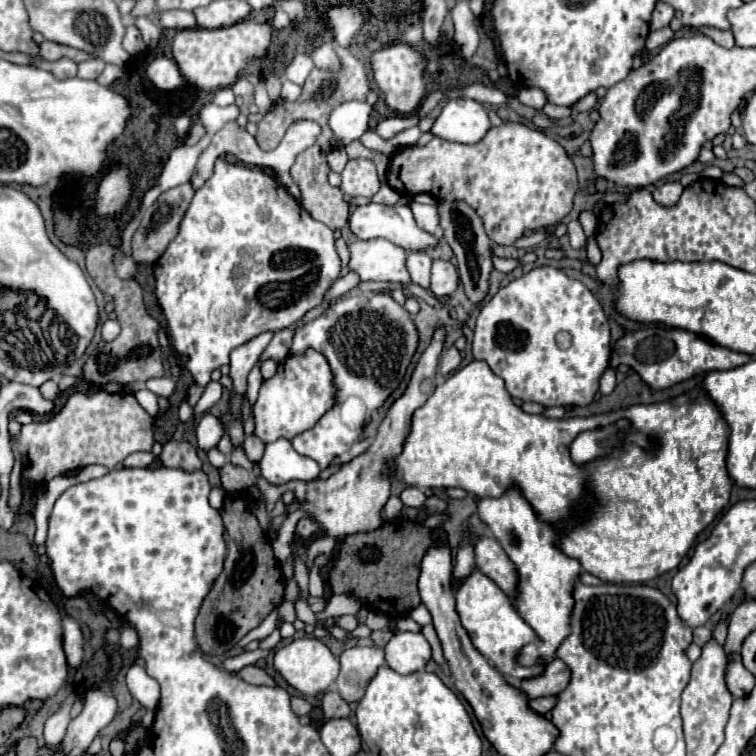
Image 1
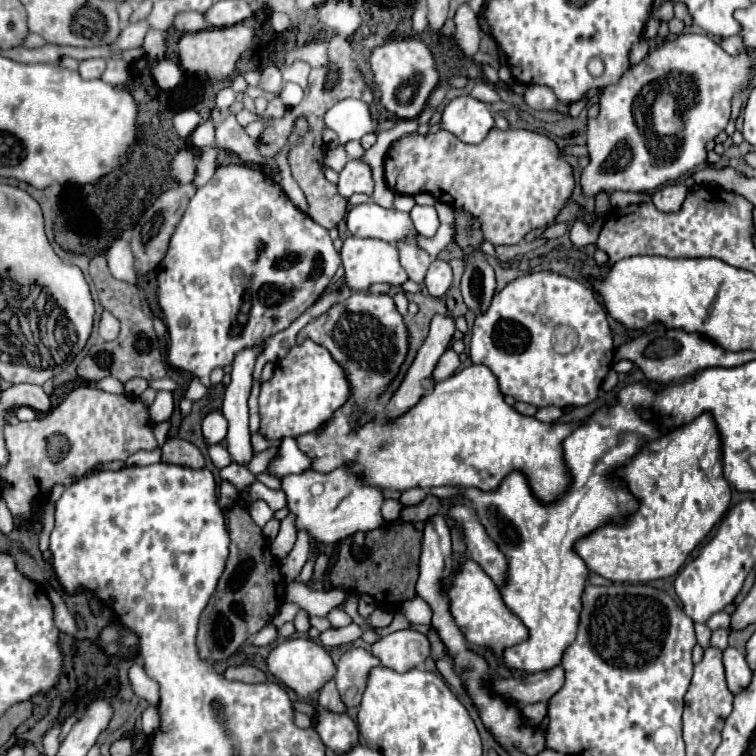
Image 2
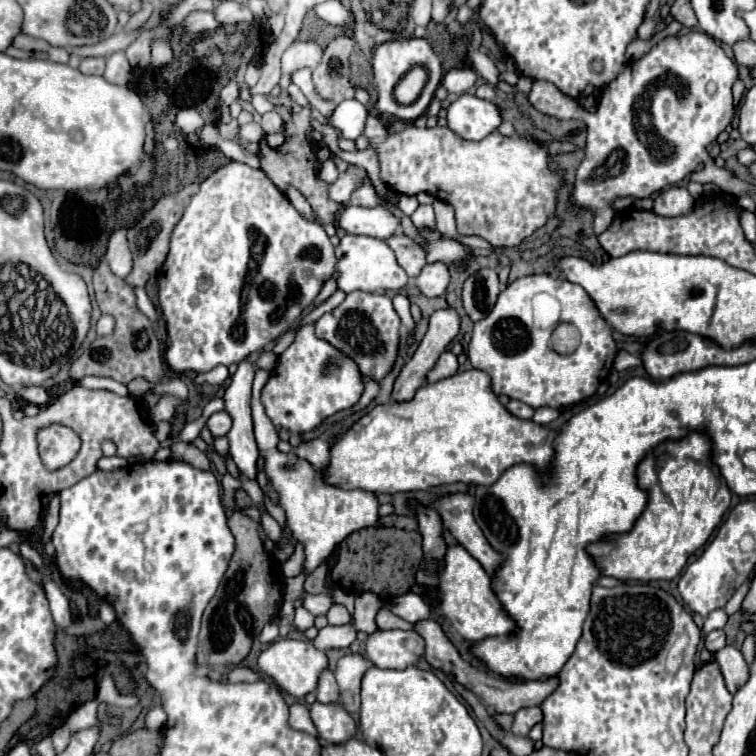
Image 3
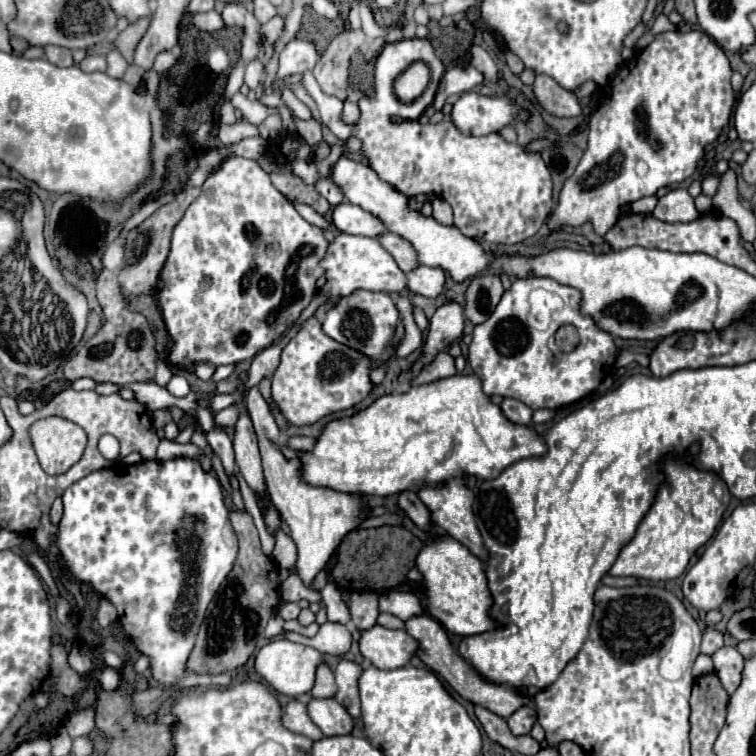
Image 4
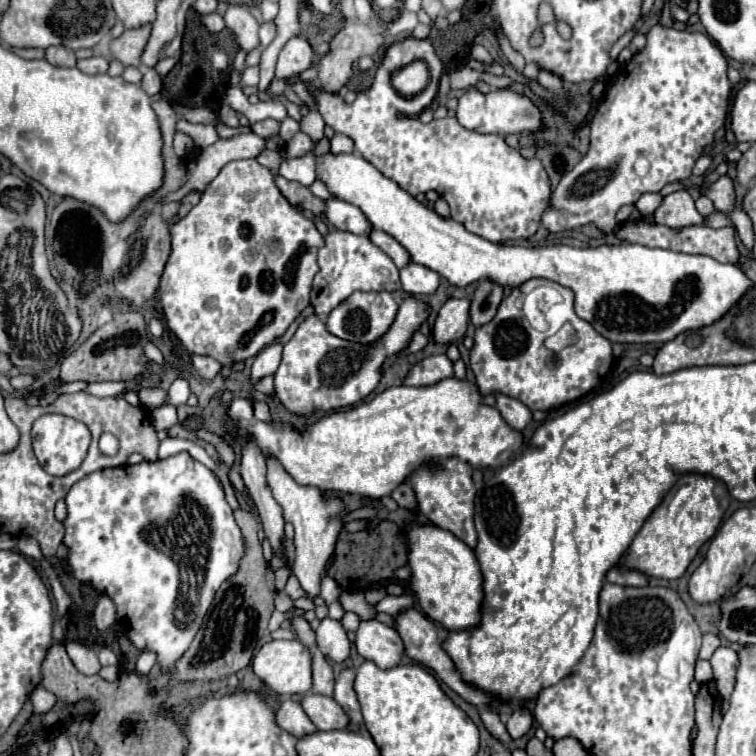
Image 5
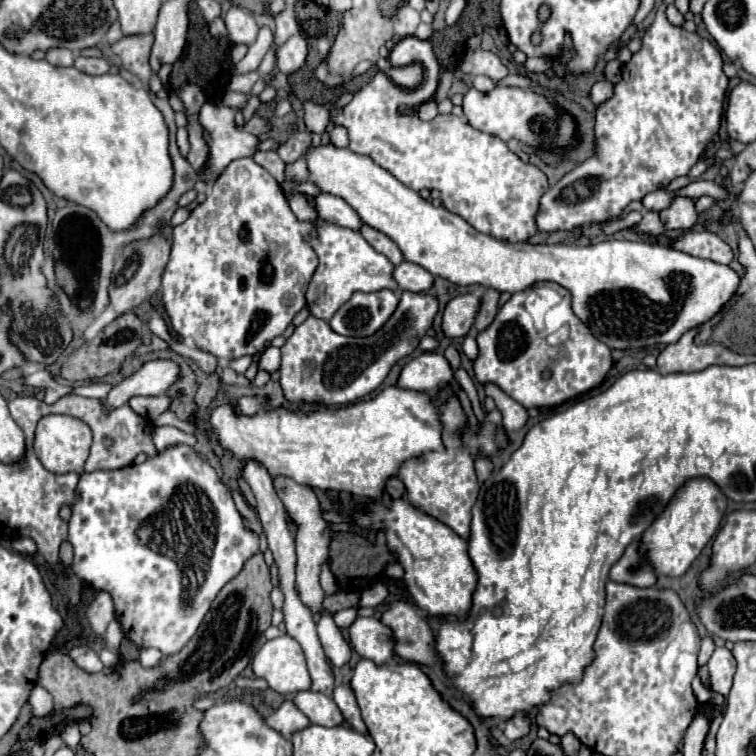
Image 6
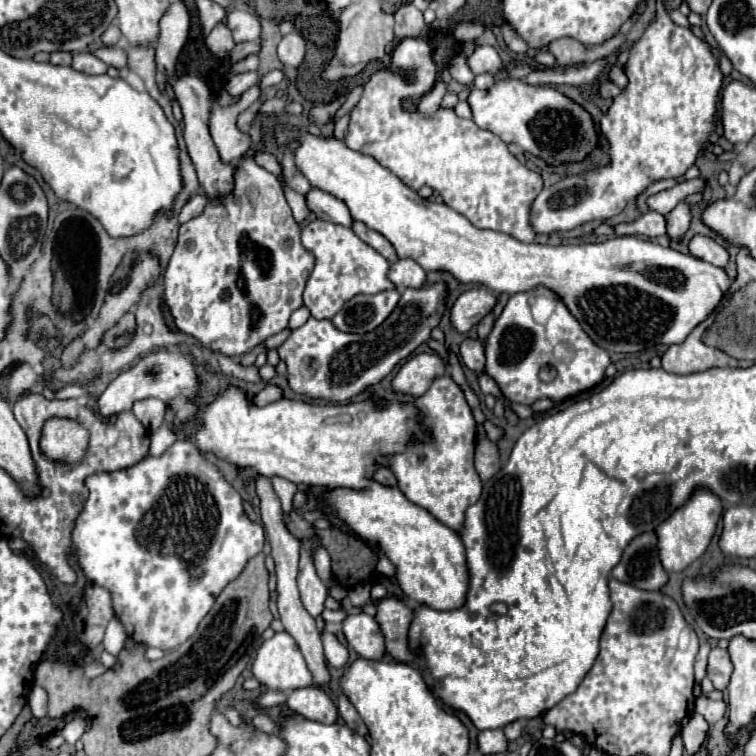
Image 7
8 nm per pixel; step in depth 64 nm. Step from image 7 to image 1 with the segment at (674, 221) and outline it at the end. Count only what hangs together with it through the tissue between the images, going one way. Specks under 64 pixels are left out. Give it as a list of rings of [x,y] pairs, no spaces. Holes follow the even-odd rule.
[[[666,182],[662,186],[658,186],[652,196],[660,206],[674,206],[678,202],[678,198],[682,196],[684,186],[680,182]]]

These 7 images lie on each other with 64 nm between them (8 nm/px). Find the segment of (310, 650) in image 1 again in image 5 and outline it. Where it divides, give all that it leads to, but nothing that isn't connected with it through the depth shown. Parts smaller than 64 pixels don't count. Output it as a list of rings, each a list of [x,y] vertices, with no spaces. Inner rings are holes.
[[[270,640],[258,650],[258,654],[252,660],[252,666],[254,666],[254,674],[280,696],[306,694],[312,688],[310,654],[298,640]]]

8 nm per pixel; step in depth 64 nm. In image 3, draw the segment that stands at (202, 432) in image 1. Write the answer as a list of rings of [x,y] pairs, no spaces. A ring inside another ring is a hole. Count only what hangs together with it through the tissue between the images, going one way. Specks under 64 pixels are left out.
[[[226,410],[222,412],[216,412],[208,418],[208,428],[212,432],[212,436],[224,436],[232,426],[232,418],[230,414],[226,414]]]

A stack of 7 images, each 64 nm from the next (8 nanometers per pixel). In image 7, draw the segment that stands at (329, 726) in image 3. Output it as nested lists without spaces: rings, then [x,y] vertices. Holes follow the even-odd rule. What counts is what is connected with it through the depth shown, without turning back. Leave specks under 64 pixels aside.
[[[316,686],[292,690],[288,694],[286,706],[306,716],[308,720],[318,720],[324,724],[334,724],[338,718],[338,710],[334,702],[330,700],[330,696],[322,688],[316,688]]]

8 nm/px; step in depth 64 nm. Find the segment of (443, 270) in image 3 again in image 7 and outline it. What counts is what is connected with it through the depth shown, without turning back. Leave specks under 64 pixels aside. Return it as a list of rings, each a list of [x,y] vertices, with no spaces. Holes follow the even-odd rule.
[[[400,258],[390,264],[388,278],[396,288],[420,288],[426,282],[426,272],[412,258]]]

